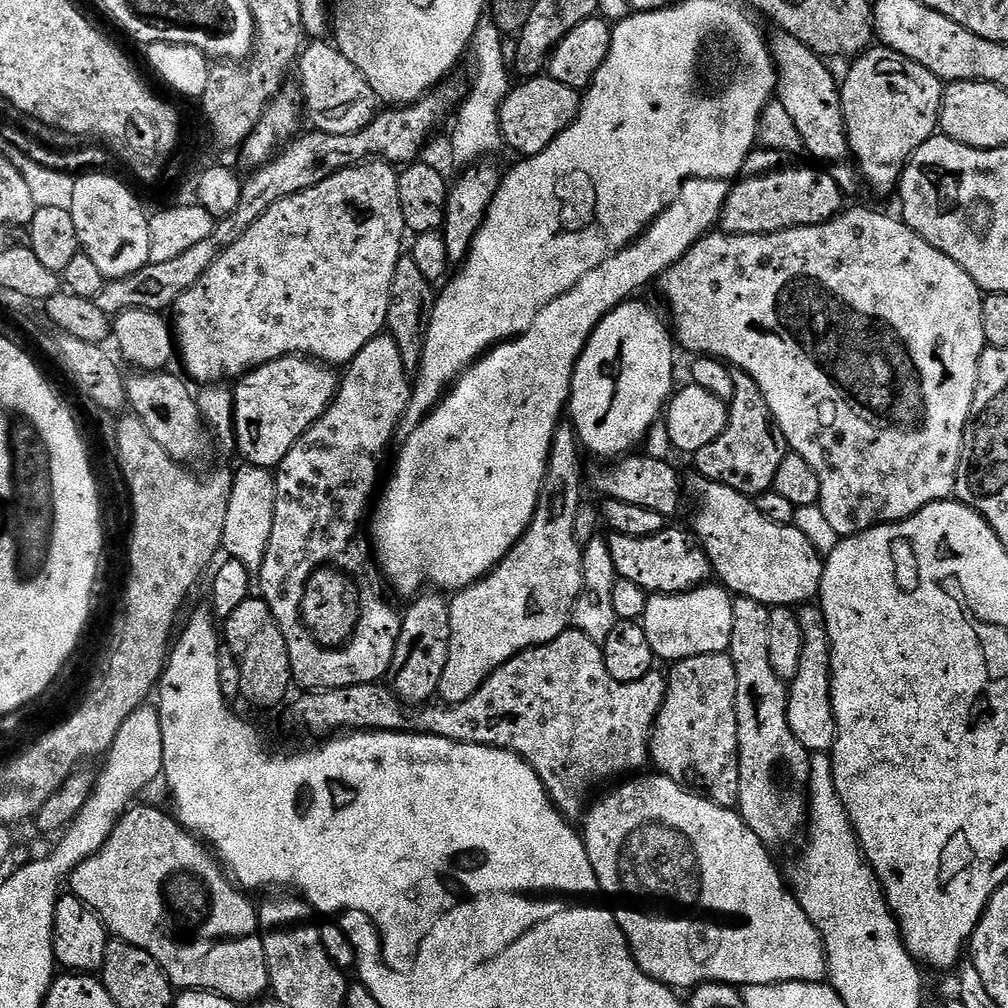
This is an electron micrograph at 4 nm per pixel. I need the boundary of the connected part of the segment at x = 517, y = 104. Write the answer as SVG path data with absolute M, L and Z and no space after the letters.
M541 74L521 79L511 89L500 108L500 132L505 145L517 152L517 157L527 158L542 154L558 134L562 134L576 121L580 113L581 93L558 82L552 76Z

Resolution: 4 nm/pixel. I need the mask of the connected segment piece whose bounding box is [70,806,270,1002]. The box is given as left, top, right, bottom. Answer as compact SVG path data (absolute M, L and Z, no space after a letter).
M147 806L148 808L129 807L128 811L121 816L120 821L114 826L110 838L92 856L73 868L70 877L71 895L77 896L86 906L90 906L100 916L100 921L115 939L125 940L142 950L146 950L162 966L162 970L172 981L173 985L180 990L199 990L201 992L218 992L228 1000L243 1002L243 1000L256 1000L263 992L269 991L268 963L266 962L266 950L264 949L264 937L261 935L260 918L257 905L247 900L245 893L230 879L229 873L218 863L207 844L196 835L188 831L175 815L168 816L160 806Z

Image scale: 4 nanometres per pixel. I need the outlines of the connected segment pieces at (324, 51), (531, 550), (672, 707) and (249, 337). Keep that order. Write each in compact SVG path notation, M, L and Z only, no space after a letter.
M309 43L298 57L299 68L302 108L307 123L309 120L315 131L349 136L361 132L378 115L378 101L374 90L370 90L370 82L362 78L362 70L358 70L346 54L339 52L335 43Z
M561 423L554 434L554 442L552 443L552 453L548 459L548 478L543 490L543 499L540 501L539 508L536 509L536 516L532 519L532 525L526 530L526 534L512 547L506 554L506 558L498 567L493 568L487 576L472 584L469 588L462 588L459 592L451 597L448 609L450 610L450 658L446 658L446 670L442 670L442 682L438 693L439 699L445 704L457 704L458 702L466 702L466 698L470 698L470 694L474 694L486 682L486 678L492 676L494 670L501 668L510 658L514 658L520 652L524 652L527 648L536 648L539 644L548 644L551 640L557 640L561 634L569 631L572 624L572 611L578 602L580 592L584 588L584 554L582 551L581 541L576 541L576 519L580 516L580 479L585 479L586 468L580 465L581 445L578 443L576 429L571 423Z
M719 652L718 654L706 654L695 656L685 660L675 661L672 668L666 672L668 689L664 695L664 701L660 707L660 713L656 716L656 724L652 728L652 738L648 741L648 750L651 763L656 763L655 771L661 776L669 776L676 784L687 788L689 792L707 796L718 806L735 809L740 802L740 747L738 746L738 718L736 717L736 695L738 694L738 674L734 670L734 662L731 655Z
M372 158L354 168L343 168L341 172L335 172L330 178L318 182L318 186L310 186L290 198L282 198L282 202L274 202L274 206L270 206L270 210L266 210L266 214L262 214L262 218L258 218L258 222L254 222L254 226L250 226L250 230L246 230L246 234L242 234L242 238L238 238L234 246L226 249L214 262L214 266L210 266L210 270L206 270L206 274L202 274L202 278L198 278L198 282L194 282L190 290L186 290L186 294L182 294L182 298L178 298L178 302L170 310L170 320L174 325L174 344L178 349L178 360L184 363L184 368L188 371L187 379L192 382L197 380L200 386L216 386L227 381L224 380L227 376L239 378L245 372L283 356L307 356L329 366L346 366L360 353L362 346L366 346L366 342L381 335L388 323L390 282L394 282L394 266L398 266L402 255L400 247L404 244L404 236L406 237L402 202L398 202L399 181L397 169L393 165L379 158Z

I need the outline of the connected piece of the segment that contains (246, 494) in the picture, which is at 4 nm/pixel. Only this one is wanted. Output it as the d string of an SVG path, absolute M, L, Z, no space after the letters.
M244 462L241 463L240 469L235 469L232 477L232 489L230 490L230 498L226 506L226 530L222 530L222 538L224 539L222 548L231 559L242 562L242 566L246 566L246 570L253 574L258 574L262 570L262 558L266 558L266 546L270 546L270 530L274 530L274 502L276 501L276 477L273 469L263 468L262 466L254 466L253 464Z

